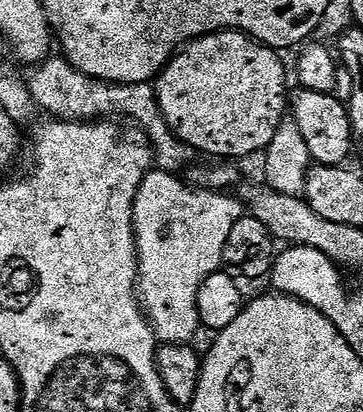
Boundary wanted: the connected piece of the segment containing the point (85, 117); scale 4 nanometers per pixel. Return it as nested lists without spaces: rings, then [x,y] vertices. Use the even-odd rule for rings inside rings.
[[[51,54],[29,69],[30,76],[25,77],[28,90],[35,105],[47,113],[47,117],[57,120],[80,120],[93,122],[103,118],[121,118],[138,125],[140,131],[150,139],[154,149],[154,163],[163,172],[182,174],[195,163],[196,153],[183,140],[178,138],[158,105],[158,95],[153,83],[113,84],[100,78],[92,78],[72,66],[61,54]]]

